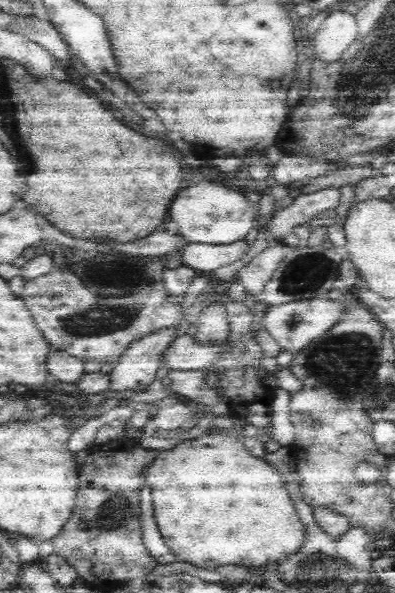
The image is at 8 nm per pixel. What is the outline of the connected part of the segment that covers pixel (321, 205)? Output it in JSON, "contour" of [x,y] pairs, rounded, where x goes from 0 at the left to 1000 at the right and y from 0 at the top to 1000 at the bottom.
{"contour":[[[823,317],[808,324],[744,331],[732,347],[691,359],[671,388],[671,405],[681,411],[711,408],[719,398],[739,391],[742,383],[782,371],[797,373],[803,363],[853,349],[861,329],[853,317]]]}

